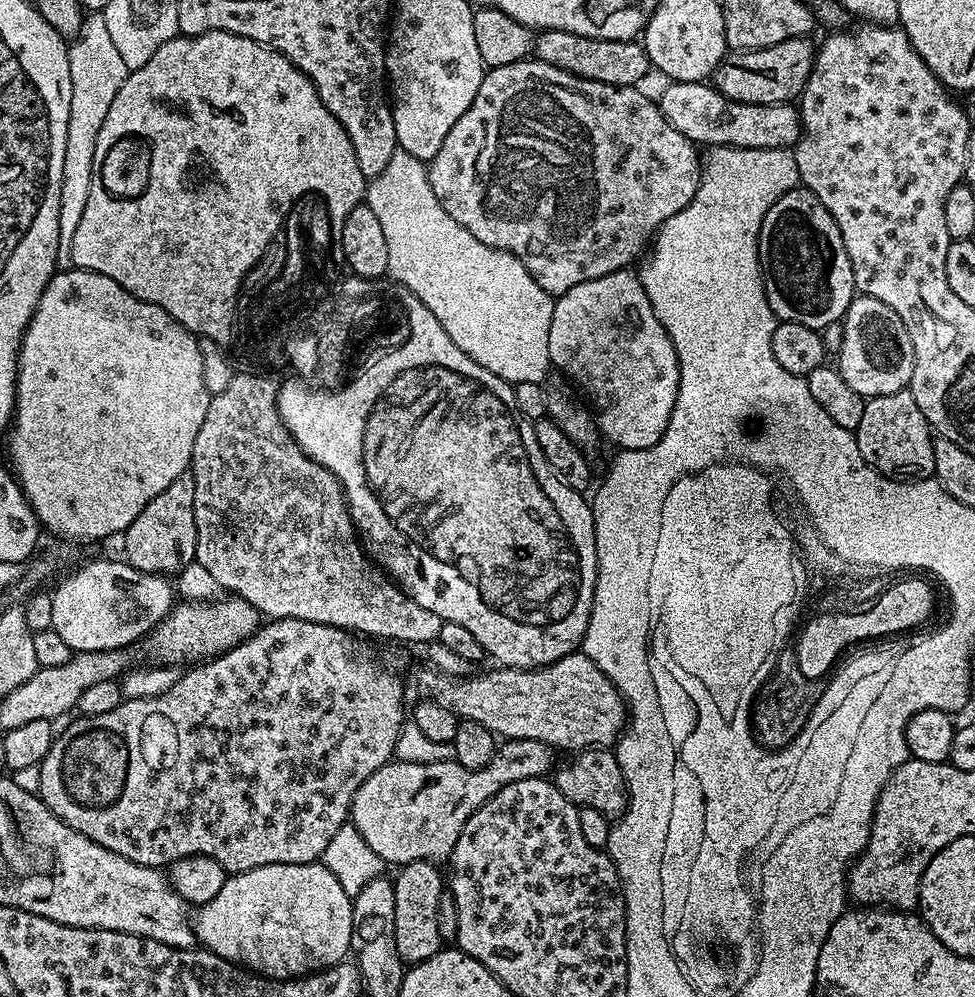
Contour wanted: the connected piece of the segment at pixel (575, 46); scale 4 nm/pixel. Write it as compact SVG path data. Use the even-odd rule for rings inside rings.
M544 30L534 40L535 59L546 62L550 66L558 66L558 70L566 70L578 78L586 78L594 82L606 82L610 86L631 88L639 85L640 79L650 72L648 55L643 43L636 40L607 40L606 38L582 38L582 34L570 34L566 30Z

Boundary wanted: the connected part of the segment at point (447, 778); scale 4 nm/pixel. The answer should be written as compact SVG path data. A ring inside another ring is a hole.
M504 740L497 747L494 758L482 770L466 770L466 766L456 763L455 760L446 762L430 762L429 764L415 764L414 762L402 762L393 759L383 764L358 790L352 799L352 811L350 813L350 824L355 835L378 854L378 858L385 865L403 866L410 862L419 860L431 860L433 862L447 861L454 850L454 842L458 842L458 834L462 834L462 826L488 801L491 796L498 794L502 786L510 782L518 782L522 778L544 778L553 771L552 764L553 749L547 744L537 740Z

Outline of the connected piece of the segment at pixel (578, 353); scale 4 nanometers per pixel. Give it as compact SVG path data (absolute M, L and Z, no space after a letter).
M619 268L602 278L578 282L578 286L555 297L550 318L548 359L555 371L557 368L565 372L588 395L587 403L599 435L617 444L617 449L649 448L666 434L678 398L678 354L674 342L670 342L670 334L666 334L662 322L658 322L654 306L650 306L650 298L646 298L646 290L635 271Z

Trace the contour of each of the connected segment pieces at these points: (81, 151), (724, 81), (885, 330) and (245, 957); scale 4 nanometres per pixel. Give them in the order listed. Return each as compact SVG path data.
M88 12L78 35L68 44L70 58L70 122L66 126L66 158L62 162L62 190L58 206L58 254L56 266L59 271L68 272L74 267L74 230L82 222L82 210L90 198L90 182L94 170L94 146L98 146L98 130L114 103L122 82L128 77L126 62L114 47L110 33L106 31L103 12Z
M799 36L774 46L733 51L716 67L714 87L726 98L738 102L787 104L795 101L804 91L812 64L816 61L817 45L810 41L808 36Z
M859 294L853 296L843 318L842 331L838 367L850 390L871 398L903 392L911 385L914 346L910 342L910 334L906 334L906 326L902 326L902 318L898 318L898 314L894 314L886 302Z
M322 862L315 864L271 864L270 866L258 866L254 870L237 872L229 875L228 880L210 898L210 902L199 905L197 914L194 916L194 927L196 929L196 939L207 951L218 954L222 959L229 960L232 964L239 964L259 975L266 976L270 980L294 980L301 976L310 976L314 972L322 972L326 968L333 968L345 959L344 955L349 955L352 946L352 901L353 897L342 890L342 882L330 874L330 870Z

